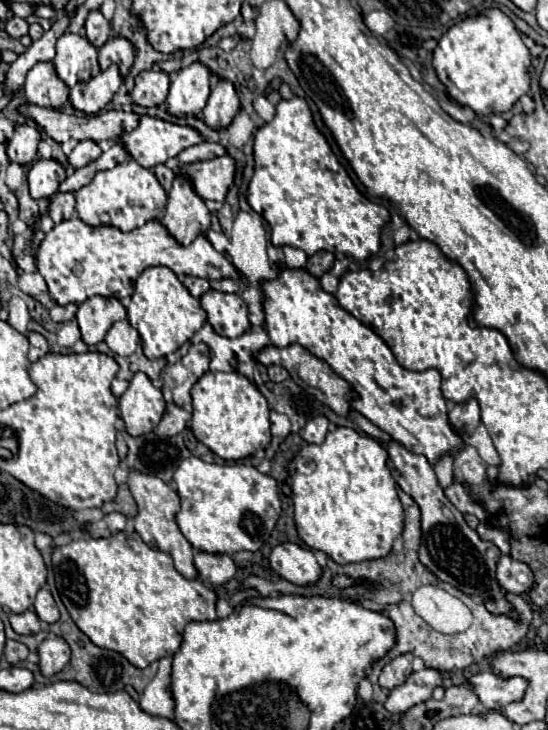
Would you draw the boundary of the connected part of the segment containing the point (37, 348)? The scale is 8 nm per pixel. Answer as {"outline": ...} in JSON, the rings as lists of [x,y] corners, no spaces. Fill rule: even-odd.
{"outline":[[[29,332],[27,338],[31,342],[31,348],[29,348],[29,360],[31,362],[39,360],[41,356],[45,356],[49,352],[49,344],[47,344],[47,340],[39,332]]]}

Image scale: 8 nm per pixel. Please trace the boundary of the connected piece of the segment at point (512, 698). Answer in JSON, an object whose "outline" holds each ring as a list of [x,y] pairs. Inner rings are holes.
{"outline":[[[495,672],[475,674],[469,682],[473,682],[475,692],[487,710],[503,710],[507,702],[517,702],[527,690],[523,678],[499,678]]]}

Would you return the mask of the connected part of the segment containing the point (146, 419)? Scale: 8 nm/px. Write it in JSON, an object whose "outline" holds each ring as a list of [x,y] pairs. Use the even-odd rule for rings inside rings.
{"outline":[[[137,372],[119,398],[119,412],[131,436],[147,434],[159,424],[165,412],[165,400],[161,390],[151,384],[149,376]]]}

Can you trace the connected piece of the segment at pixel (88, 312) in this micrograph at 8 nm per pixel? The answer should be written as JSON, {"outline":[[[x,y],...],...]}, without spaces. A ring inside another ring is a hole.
{"outline":[[[91,296],[79,304],[77,322],[81,328],[81,338],[85,344],[95,346],[107,334],[107,330],[127,316],[125,306],[115,296]]]}

